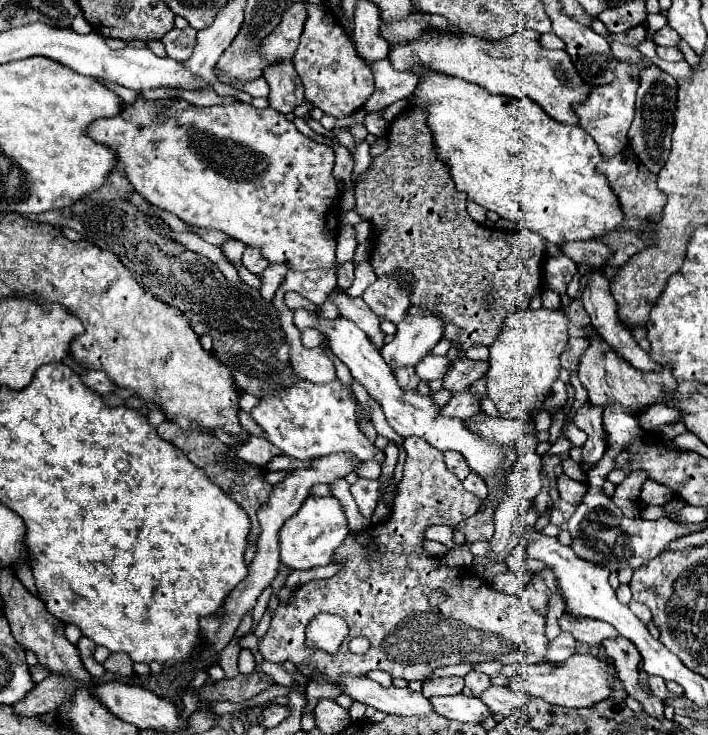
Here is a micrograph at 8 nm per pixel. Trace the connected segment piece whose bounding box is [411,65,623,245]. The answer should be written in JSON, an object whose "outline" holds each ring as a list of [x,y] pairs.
{"outline":[[[415,65],[411,73],[419,77],[411,95],[411,105],[425,111],[437,159],[449,167],[455,189],[465,193],[471,201],[487,211],[495,211],[503,219],[539,233],[553,245],[595,239],[623,223],[623,211],[617,205],[617,197],[611,193],[605,177],[595,171],[595,165],[601,161],[597,143],[593,143],[581,127],[555,121],[531,99],[491,95],[479,85],[437,73],[423,65]]]}

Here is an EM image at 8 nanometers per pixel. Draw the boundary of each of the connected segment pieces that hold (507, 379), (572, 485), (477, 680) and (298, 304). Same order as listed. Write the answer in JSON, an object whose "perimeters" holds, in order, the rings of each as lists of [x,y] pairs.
{"perimeters":[[[[521,307],[505,317],[497,339],[489,347],[491,357],[489,357],[489,371],[487,371],[489,399],[493,399],[493,403],[497,405],[501,417],[505,417],[505,419],[529,419],[527,411],[537,409],[545,401],[545,397],[549,395],[553,381],[557,379],[557,373],[561,367],[559,355],[565,351],[565,347],[567,347],[567,315],[561,309],[541,307],[537,311],[531,311],[529,307]]],[[[559,475],[557,477],[557,487],[559,487],[559,495],[563,501],[571,503],[571,505],[579,505],[583,501],[585,495],[585,483],[573,481],[567,475]]],[[[469,671],[465,675],[465,685],[473,691],[475,697],[481,695],[481,691],[485,691],[485,687],[491,685],[491,677],[487,677],[485,673],[477,673],[477,671]]],[[[293,291],[285,293],[285,305],[291,307],[291,309],[307,309],[307,311],[317,311],[319,309],[315,303],[311,303],[309,299],[305,299],[305,297],[301,297],[299,293],[293,293]]]]}

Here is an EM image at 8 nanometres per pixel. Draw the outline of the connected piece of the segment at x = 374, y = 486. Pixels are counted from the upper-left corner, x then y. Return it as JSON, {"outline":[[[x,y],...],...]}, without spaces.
{"outline":[[[357,479],[351,485],[351,493],[361,509],[361,513],[365,517],[371,517],[375,507],[377,507],[377,499],[379,499],[379,481],[371,481],[371,479]]]}

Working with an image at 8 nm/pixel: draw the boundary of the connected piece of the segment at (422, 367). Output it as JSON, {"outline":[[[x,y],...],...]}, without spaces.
{"outline":[[[427,355],[427,357],[415,367],[415,373],[417,373],[417,377],[419,377],[421,381],[429,383],[429,381],[441,379],[447,369],[449,369],[449,359],[447,359],[447,357]]]}

